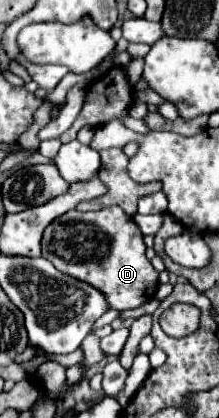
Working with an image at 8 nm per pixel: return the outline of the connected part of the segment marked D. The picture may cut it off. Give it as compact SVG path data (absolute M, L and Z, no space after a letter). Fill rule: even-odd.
M116 205L90 213L74 209L56 217L44 231L42 257L62 273L86 281L104 293L108 307L116 311L140 307L152 299L158 289L158 271L146 257L142 231L132 217Z

